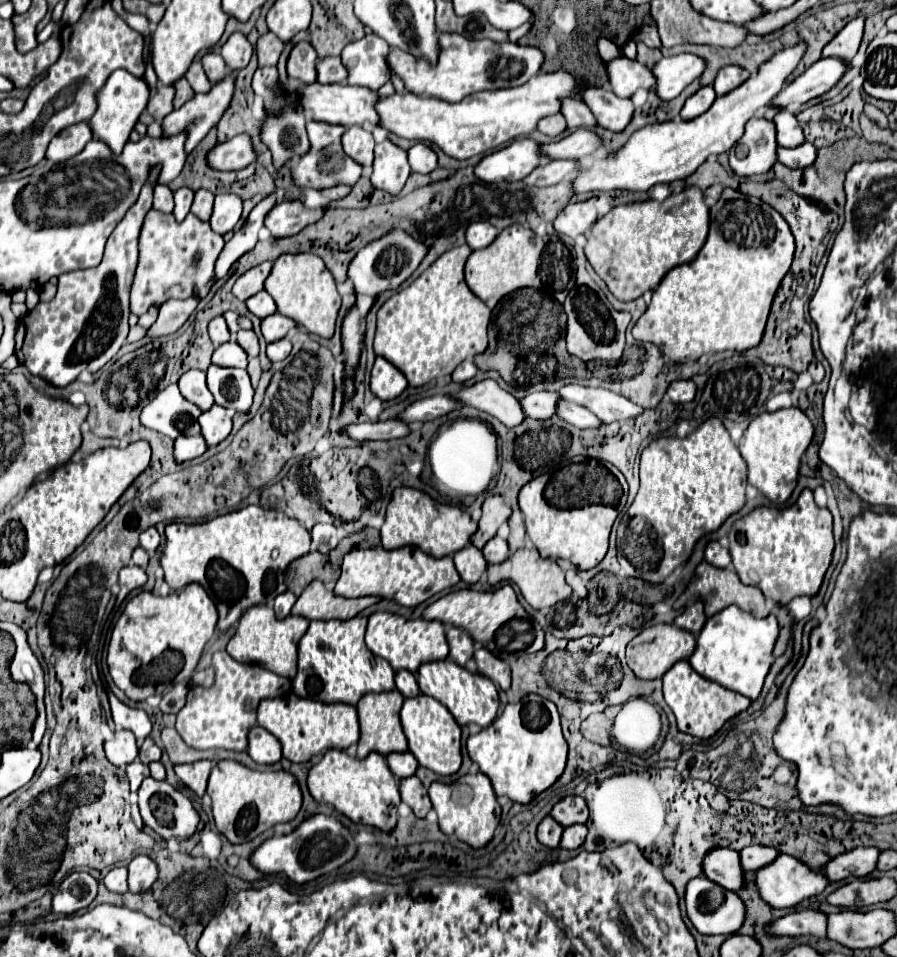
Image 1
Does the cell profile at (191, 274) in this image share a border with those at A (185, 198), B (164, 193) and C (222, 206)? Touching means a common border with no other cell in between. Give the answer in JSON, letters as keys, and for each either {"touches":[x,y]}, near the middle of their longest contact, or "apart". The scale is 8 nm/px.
{"A":{"touches":[177,220]},"B":{"touches":[160,211]},"C":{"touches":[213,230]}}

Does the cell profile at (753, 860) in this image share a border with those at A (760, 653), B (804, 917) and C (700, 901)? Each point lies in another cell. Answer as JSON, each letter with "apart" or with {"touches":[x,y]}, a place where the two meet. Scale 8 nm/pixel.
{"A":"apart","B":"apart","C":"apart"}

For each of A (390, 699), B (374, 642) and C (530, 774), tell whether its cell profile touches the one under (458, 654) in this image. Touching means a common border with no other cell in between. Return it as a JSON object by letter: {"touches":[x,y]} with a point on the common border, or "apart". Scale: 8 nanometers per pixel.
{"A":"apart","B":{"touches":[446,641]},"C":"apart"}

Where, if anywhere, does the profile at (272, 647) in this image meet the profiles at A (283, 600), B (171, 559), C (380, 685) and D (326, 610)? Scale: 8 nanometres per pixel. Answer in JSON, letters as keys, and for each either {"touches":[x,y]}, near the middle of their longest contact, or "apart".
{"A":{"touches":[277,616]},"B":{"touches":[250,607]},"C":{"touches":[297,649]},"D":{"touches":[301,615]}}

